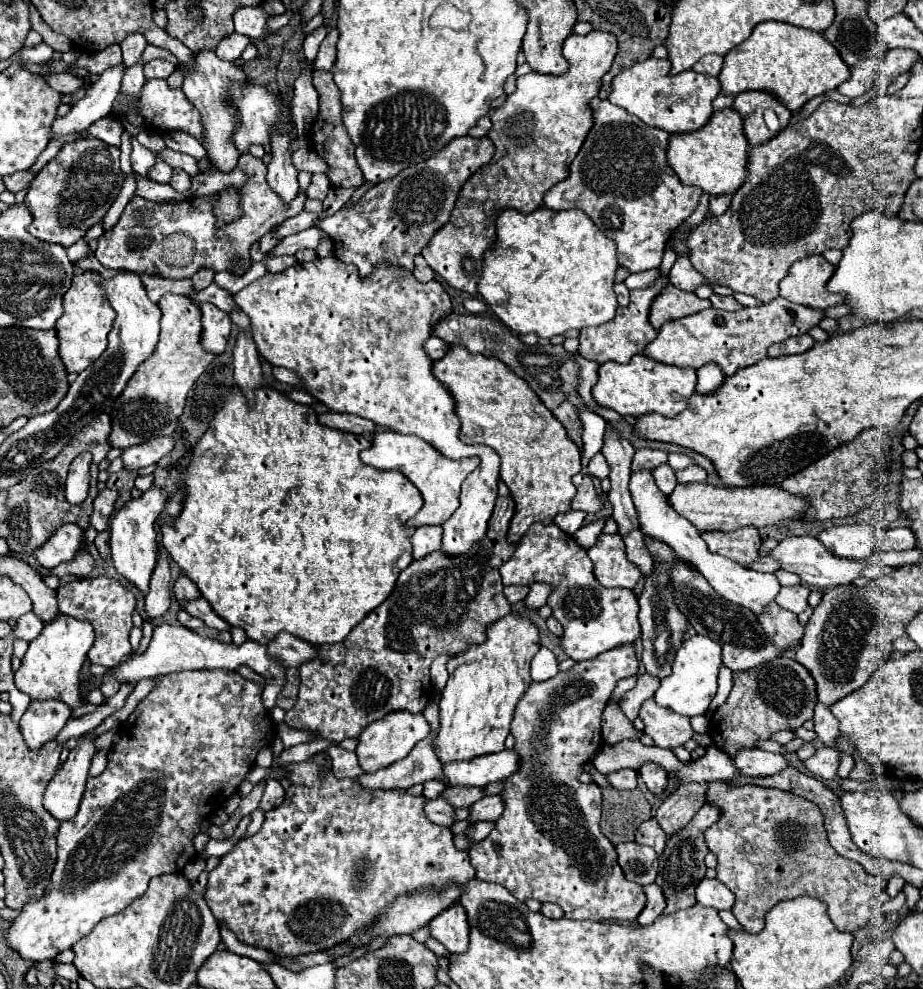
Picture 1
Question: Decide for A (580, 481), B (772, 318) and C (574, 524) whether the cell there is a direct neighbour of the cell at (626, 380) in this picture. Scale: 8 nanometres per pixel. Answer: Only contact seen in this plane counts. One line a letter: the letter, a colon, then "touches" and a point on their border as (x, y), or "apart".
A: apart
B: touches (668, 363)
C: apart

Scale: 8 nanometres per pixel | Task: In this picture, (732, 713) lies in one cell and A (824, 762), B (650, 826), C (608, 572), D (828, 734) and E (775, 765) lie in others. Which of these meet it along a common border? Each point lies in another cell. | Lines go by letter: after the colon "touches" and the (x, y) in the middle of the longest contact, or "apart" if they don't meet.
A: apart
B: apart
C: apart
D: touches (813, 710)
E: touches (741, 749)

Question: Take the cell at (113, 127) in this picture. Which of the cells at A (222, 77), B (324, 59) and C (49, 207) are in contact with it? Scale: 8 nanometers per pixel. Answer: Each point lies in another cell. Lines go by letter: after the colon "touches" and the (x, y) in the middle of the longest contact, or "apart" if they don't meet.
A: apart
B: apart
C: touches (102, 140)

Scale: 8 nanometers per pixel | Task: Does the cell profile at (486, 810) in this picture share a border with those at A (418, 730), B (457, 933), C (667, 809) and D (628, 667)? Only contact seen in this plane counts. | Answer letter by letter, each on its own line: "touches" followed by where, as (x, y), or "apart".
A: apart
B: apart
C: apart
D: touches (504, 807)

